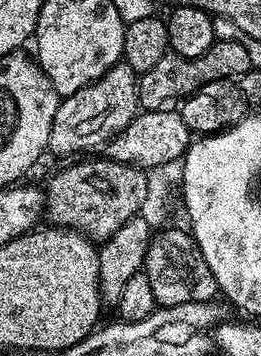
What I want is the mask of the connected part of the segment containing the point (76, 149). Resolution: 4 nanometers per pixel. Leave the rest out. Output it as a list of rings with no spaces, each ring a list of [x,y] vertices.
[[[119,61],[111,71],[106,71],[96,80],[90,83],[84,89],[80,89],[76,93],[65,96],[59,102],[56,109],[56,117],[52,121],[52,133],[50,134],[49,154],[54,155],[74,155],[70,157],[78,157],[89,147],[101,148],[110,142],[113,135],[118,135],[126,130],[126,126],[134,120],[135,115],[139,114],[138,105],[138,75],[125,61]]]

